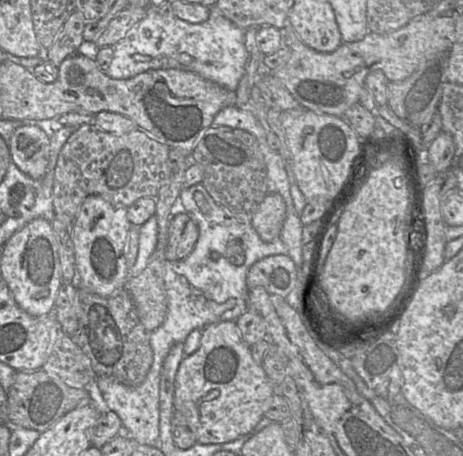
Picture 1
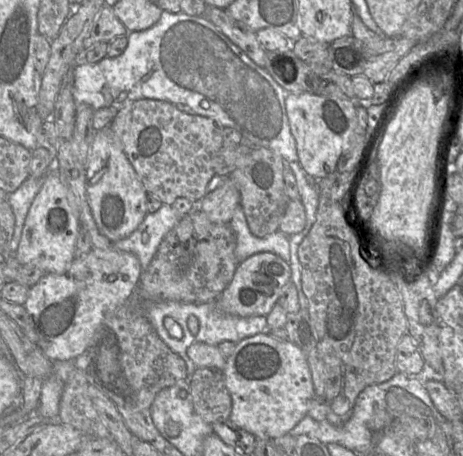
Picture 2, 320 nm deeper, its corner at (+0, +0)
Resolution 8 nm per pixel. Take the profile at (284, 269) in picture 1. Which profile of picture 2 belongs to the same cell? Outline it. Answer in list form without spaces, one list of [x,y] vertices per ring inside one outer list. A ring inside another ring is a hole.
[[[270,252],[256,253],[239,263],[232,281],[216,300],[217,309],[229,315],[240,317],[267,316],[283,289],[291,281],[289,263]]]

